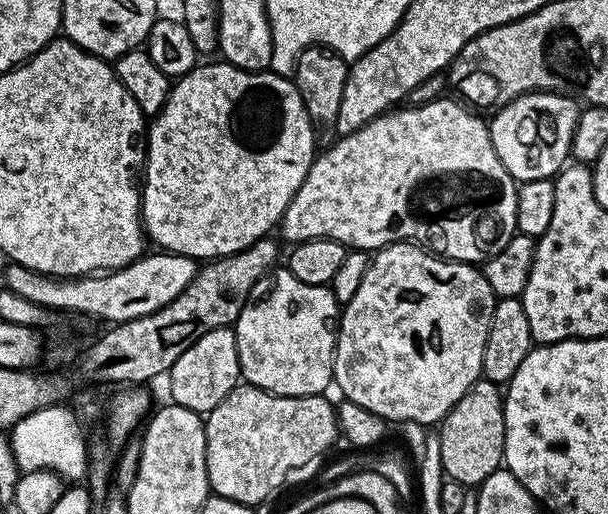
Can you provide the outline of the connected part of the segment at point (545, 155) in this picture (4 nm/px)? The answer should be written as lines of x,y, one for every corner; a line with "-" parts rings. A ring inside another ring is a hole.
528,91
498,108
489,119
489,126
493,149
497,149
501,165
519,183
558,175
571,155
580,110
580,104
572,96
558,95
555,91

